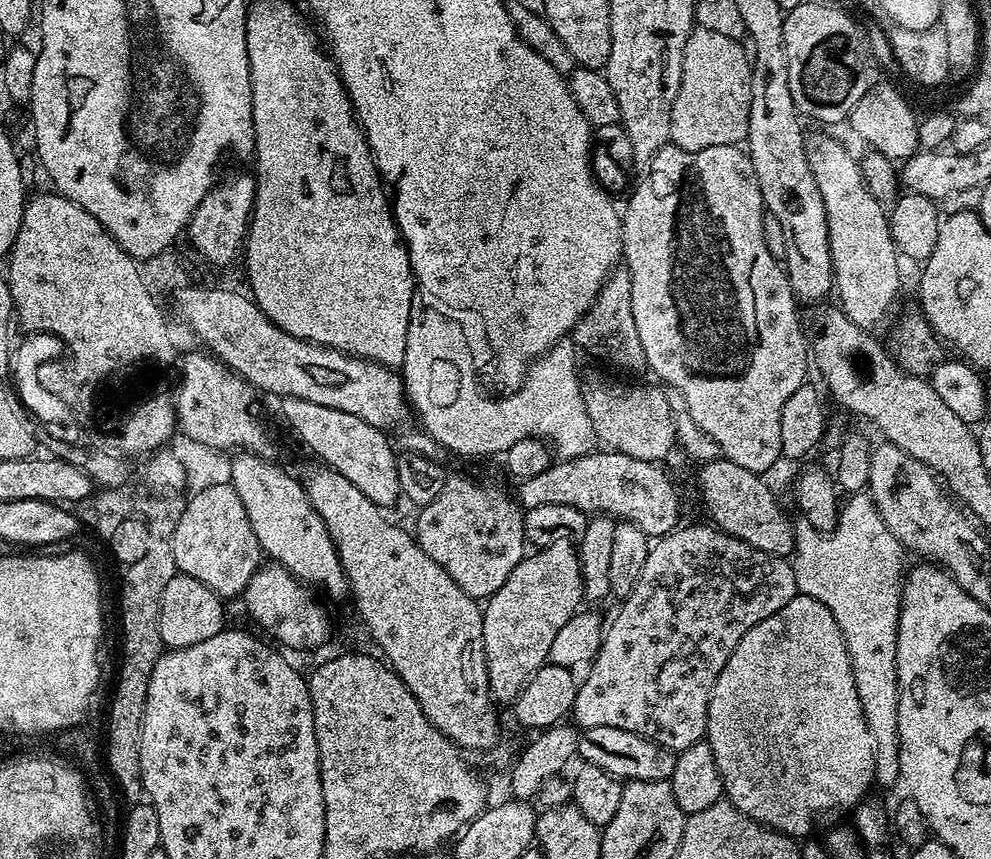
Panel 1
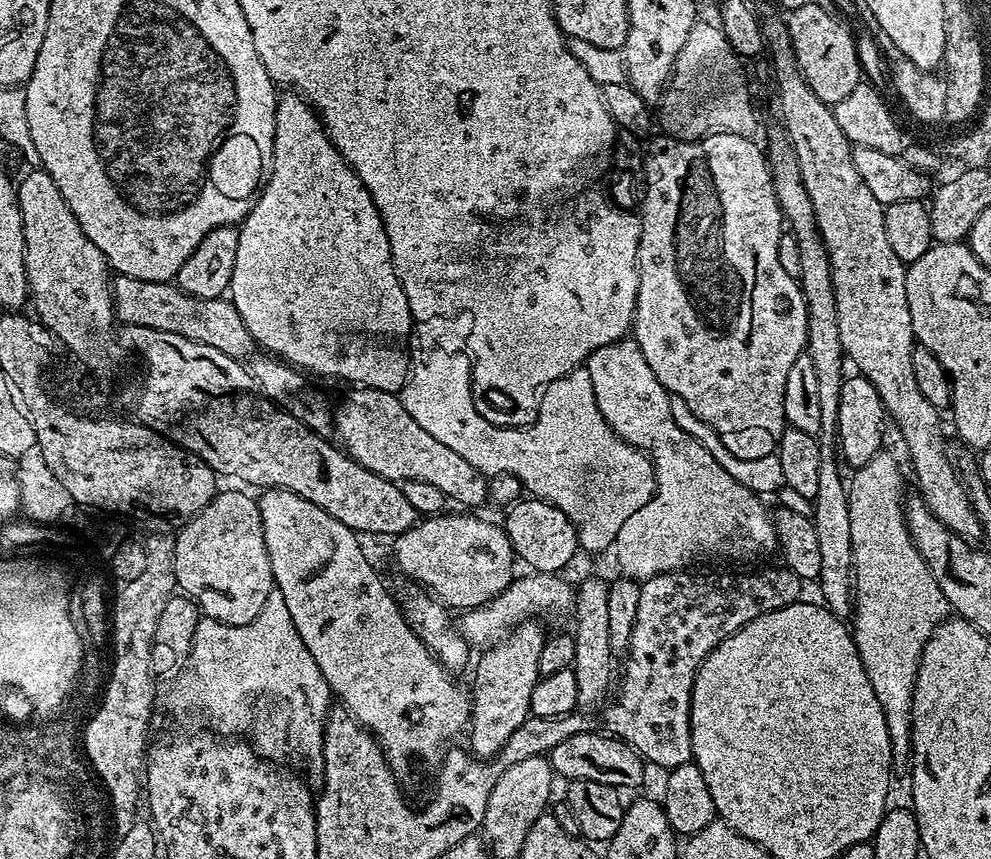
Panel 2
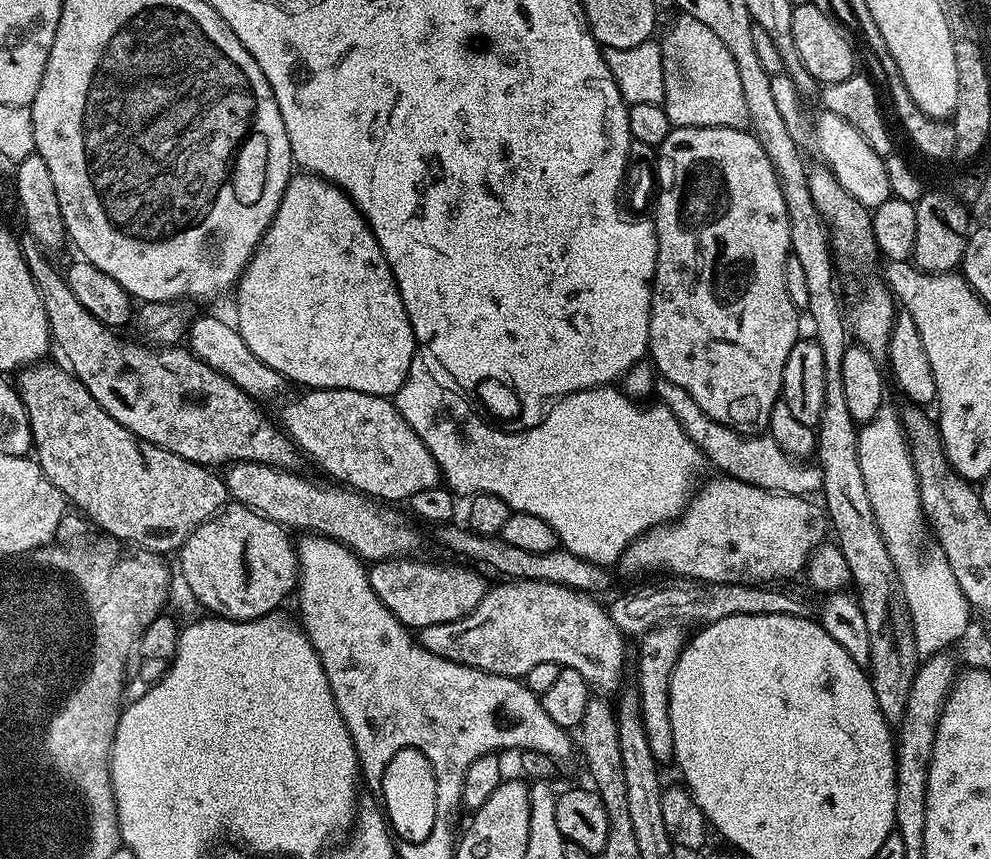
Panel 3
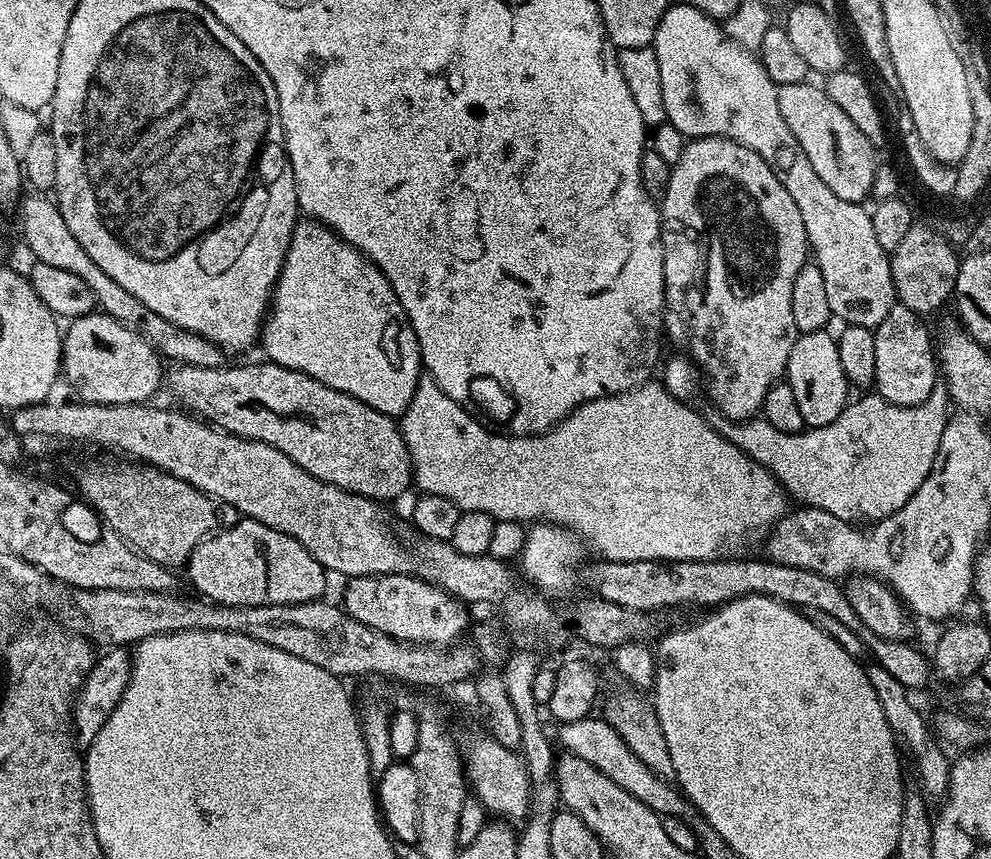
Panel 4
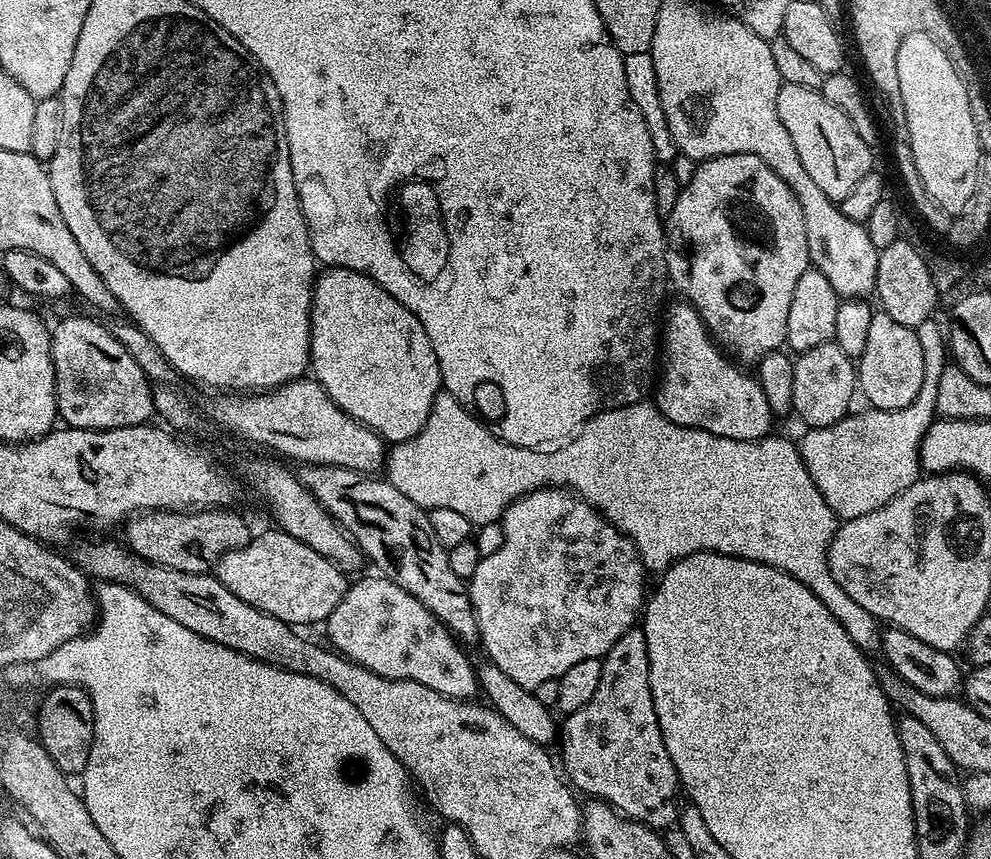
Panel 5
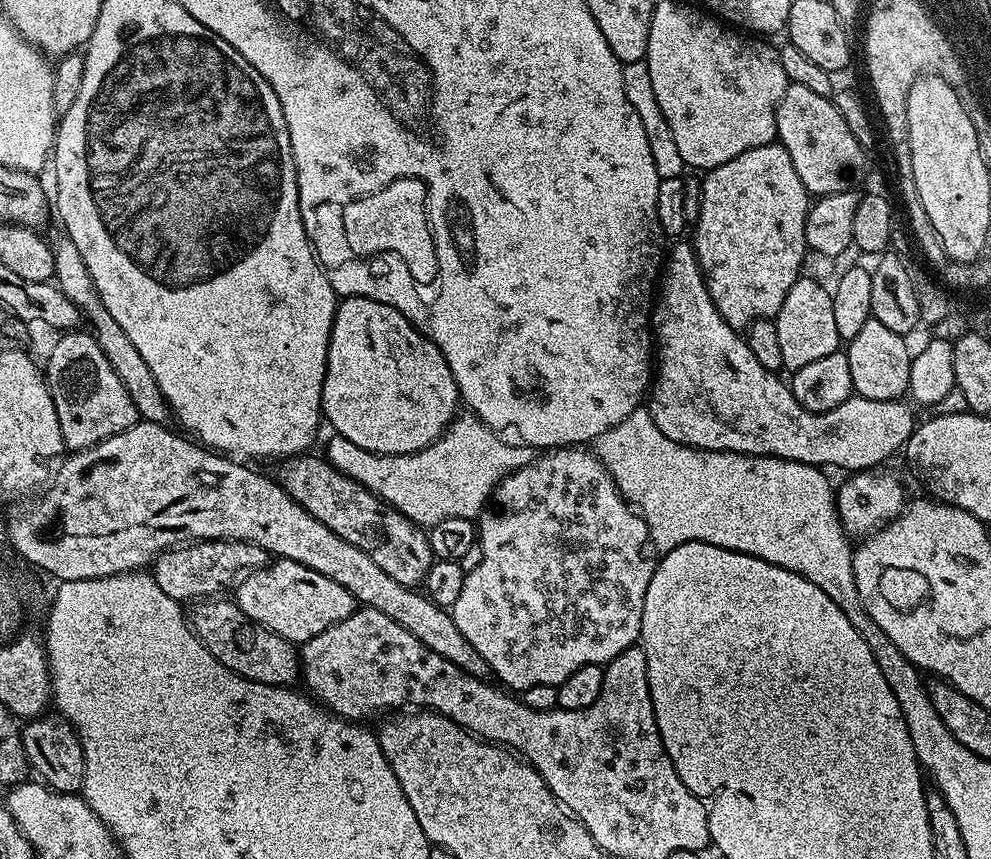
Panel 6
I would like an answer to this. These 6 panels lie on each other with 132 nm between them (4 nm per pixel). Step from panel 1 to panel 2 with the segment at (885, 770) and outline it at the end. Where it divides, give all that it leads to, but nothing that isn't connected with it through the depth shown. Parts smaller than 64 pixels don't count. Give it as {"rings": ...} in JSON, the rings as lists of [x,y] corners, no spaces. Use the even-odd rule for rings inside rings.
{"rings":[[[882,450],[851,475],[847,490],[856,589],[856,606],[850,620],[852,640],[862,658],[866,678],[874,686],[878,706],[882,706],[886,730],[890,730],[892,779],[897,785],[908,786],[912,783],[914,682],[922,650],[932,631],[949,619],[950,609],[908,532],[904,517],[906,491],[899,462],[888,450]]]}

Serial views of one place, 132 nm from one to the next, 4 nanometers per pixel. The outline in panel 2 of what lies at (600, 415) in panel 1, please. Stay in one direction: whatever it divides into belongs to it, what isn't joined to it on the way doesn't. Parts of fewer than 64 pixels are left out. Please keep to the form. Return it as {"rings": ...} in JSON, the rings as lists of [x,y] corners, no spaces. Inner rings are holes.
{"rings":[[[635,338],[616,340],[613,344],[602,346],[591,352],[586,361],[590,374],[590,383],[594,386],[594,402],[598,402],[598,410],[602,410],[602,418],[630,446],[639,448],[651,455],[652,465],[656,471],[656,493],[642,506],[642,510],[634,510],[626,522],[622,522],[622,530],[616,536],[614,553],[625,577],[637,582],[654,578],[658,574],[678,572],[689,567],[691,560],[699,556],[729,556],[732,560],[752,560],[755,556],[764,556],[767,552],[775,553],[776,526],[770,515],[770,508],[763,504],[761,497],[751,492],[742,482],[730,478],[722,466],[670,414],[670,393],[658,382],[654,370],[650,370],[650,362],[646,362],[646,354],[638,346]]]}

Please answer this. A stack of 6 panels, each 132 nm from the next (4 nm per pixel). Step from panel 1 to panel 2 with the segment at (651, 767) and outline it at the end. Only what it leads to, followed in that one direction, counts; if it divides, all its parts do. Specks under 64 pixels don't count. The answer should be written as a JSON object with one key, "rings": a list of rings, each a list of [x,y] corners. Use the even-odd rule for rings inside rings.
{"rings":[[[589,730],[570,734],[570,738],[558,742],[558,746],[554,746],[554,750],[546,753],[548,761],[552,763],[553,773],[559,779],[561,776],[564,782],[573,780],[606,782],[621,790],[638,787],[644,780],[644,768],[646,769],[644,757],[624,740],[617,740],[615,735],[600,732]]]}

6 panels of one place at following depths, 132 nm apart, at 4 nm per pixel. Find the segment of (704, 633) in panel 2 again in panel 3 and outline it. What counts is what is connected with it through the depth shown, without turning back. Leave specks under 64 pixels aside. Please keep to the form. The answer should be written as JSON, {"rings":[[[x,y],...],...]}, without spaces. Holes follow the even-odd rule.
{"rings":[[[675,623],[657,626],[639,637],[640,661],[636,664],[636,680],[640,693],[640,717],[644,720],[646,738],[650,742],[650,750],[657,762],[673,759],[674,734],[670,730],[670,710],[668,709],[668,691],[674,666],[678,662],[680,652],[684,649],[686,636]]]}

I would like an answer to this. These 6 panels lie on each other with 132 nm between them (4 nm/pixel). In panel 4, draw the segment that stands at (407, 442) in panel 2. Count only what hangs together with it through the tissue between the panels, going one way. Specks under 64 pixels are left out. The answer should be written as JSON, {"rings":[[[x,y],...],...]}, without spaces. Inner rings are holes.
{"rings":[[[176,362],[167,369],[166,388],[176,395],[181,409],[200,418],[210,418],[215,427],[229,432],[231,436],[273,444],[282,450],[282,454],[302,466],[302,470],[330,486],[338,486],[377,502],[392,500],[408,487],[413,487],[412,459],[404,444],[404,435],[400,433],[400,425],[393,417],[366,406],[366,402],[358,402],[358,398],[350,394],[342,394],[318,382],[313,376],[271,362],[263,363],[240,364],[237,368],[203,368]]]}

